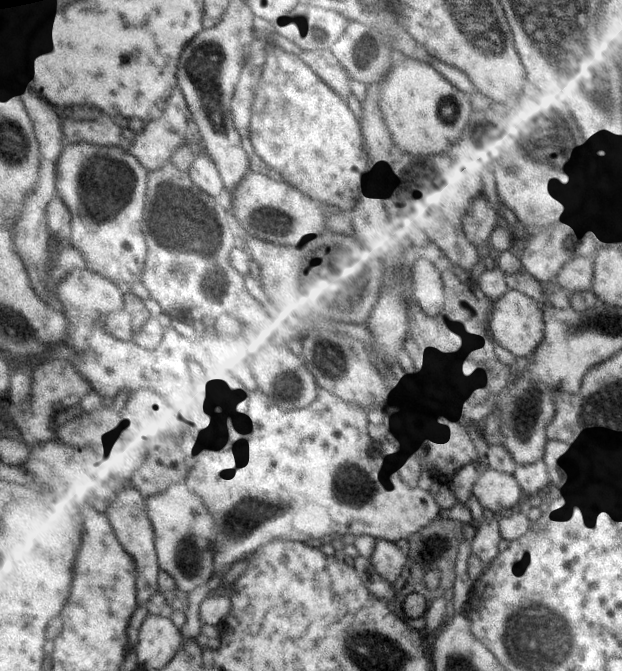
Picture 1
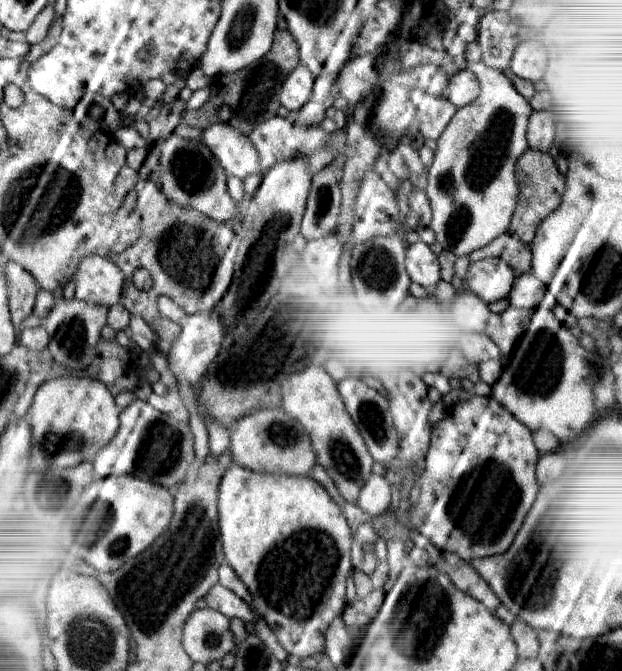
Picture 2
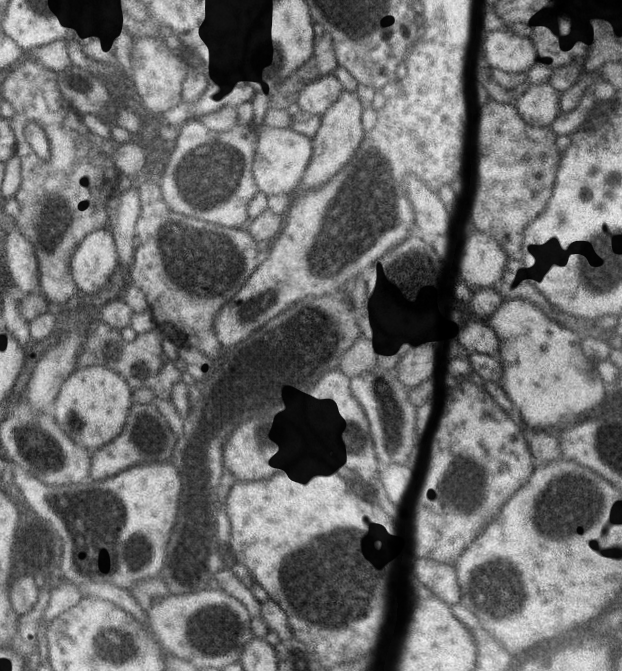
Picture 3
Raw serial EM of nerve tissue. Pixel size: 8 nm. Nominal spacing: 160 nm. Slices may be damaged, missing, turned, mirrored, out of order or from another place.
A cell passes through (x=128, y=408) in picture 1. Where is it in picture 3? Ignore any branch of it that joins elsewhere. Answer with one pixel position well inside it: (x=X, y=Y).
(x=480, y=260)

